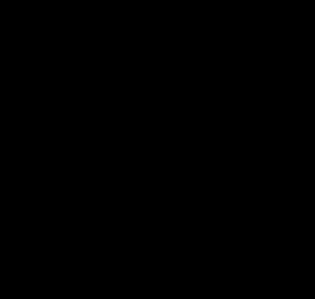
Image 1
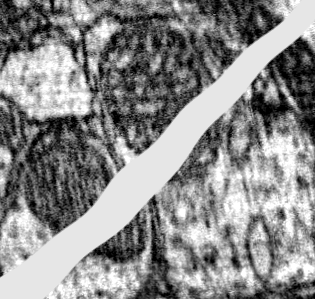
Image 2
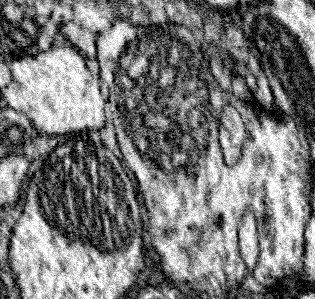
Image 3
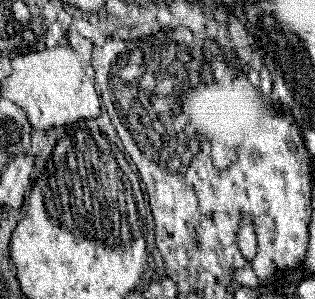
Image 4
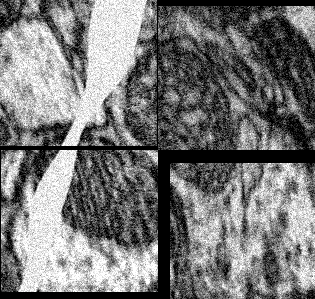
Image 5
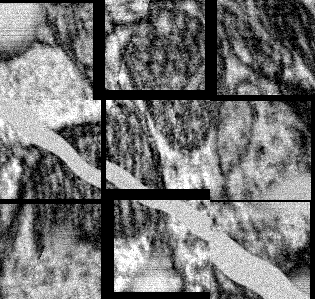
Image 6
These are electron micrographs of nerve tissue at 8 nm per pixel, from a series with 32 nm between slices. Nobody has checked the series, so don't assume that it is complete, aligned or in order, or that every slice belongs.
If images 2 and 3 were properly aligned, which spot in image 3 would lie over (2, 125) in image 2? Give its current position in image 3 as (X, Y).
(21, 137)

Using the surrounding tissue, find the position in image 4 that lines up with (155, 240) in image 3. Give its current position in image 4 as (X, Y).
(155, 238)

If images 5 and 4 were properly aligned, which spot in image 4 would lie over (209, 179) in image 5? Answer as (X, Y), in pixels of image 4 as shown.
(169, 162)

